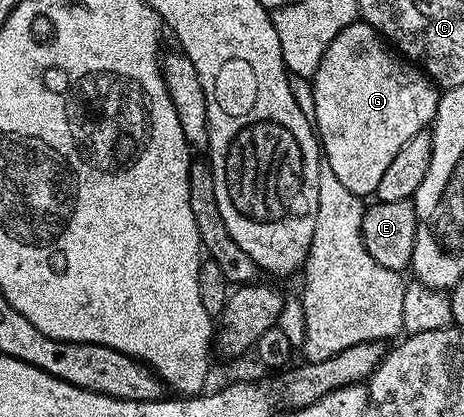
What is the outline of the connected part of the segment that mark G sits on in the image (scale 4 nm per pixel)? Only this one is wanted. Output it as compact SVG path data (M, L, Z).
M361 21L349 23L347 27L340 29L340 33L336 33L332 45L328 45L328 49L316 69L316 73L312 76L312 82L314 84L314 113L312 122L320 140L320 151L324 156L325 166L332 173L336 173L336 181L340 181L340 185L344 185L344 189L348 189L352 193L363 197L373 196L377 192L380 181L384 178L384 172L387 171L388 165L392 165L396 153L400 153L400 149L404 149L404 145L408 145L408 141L412 141L412 137L416 137L416 133L427 130L433 124L435 113L438 112L440 91L428 78L426 72L419 69L414 63L395 54L388 46L386 40L378 34L378 31L372 25Z

